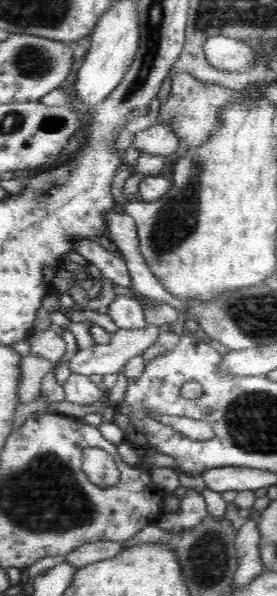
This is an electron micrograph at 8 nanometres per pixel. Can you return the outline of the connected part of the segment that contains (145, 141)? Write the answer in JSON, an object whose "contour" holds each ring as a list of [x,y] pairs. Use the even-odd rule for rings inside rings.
{"contour":[[[156,122],[156,124],[138,132],[134,136],[131,146],[146,155],[167,157],[176,152],[179,144],[182,144],[181,140],[177,134],[172,132],[169,125]]]}

